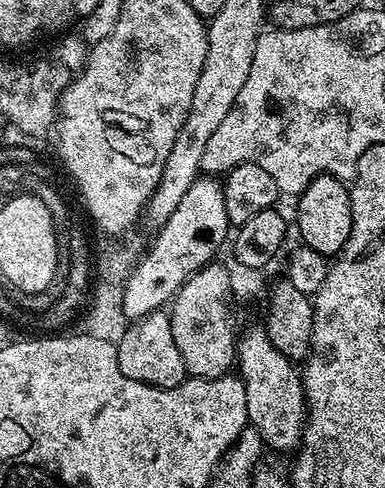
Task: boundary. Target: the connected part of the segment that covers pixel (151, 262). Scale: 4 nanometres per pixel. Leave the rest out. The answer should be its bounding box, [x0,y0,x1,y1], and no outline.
[122,176,230,319]

